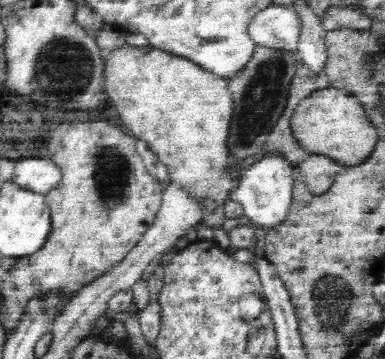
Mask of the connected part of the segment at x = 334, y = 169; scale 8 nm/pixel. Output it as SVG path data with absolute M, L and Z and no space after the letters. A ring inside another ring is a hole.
M312 154L308 160L300 164L299 169L300 180L305 184L307 191L316 197L328 192L336 176L342 173L344 167L329 156Z

